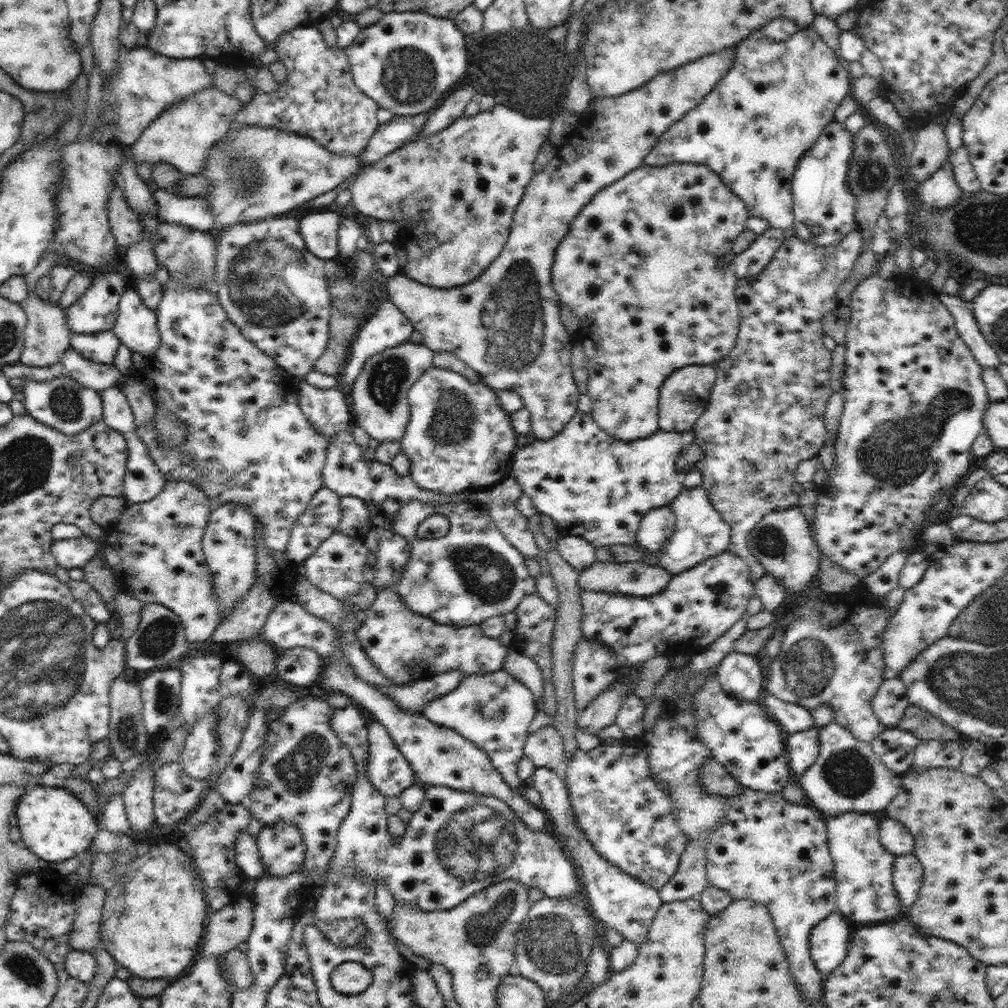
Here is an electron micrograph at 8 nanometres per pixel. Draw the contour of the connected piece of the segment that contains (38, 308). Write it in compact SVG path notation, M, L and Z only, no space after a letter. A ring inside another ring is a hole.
M52 252L47 256L42 257L36 268L29 274L25 275L27 280L27 300L26 306L23 308L27 314L27 323L23 330L25 338L24 346L21 352L19 362L30 367L49 367L56 364L62 358L62 355L68 350L71 345L68 321L65 315L66 308L62 308L58 302L52 302L51 299L40 298L35 293L35 285L39 277L45 272L50 272L50 269L56 264L63 254Z

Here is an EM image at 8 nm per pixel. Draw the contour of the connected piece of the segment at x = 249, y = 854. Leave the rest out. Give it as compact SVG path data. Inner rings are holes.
M243 830L237 836L235 849L236 862L240 867L242 875L256 880L268 876L257 847L257 841L246 830Z

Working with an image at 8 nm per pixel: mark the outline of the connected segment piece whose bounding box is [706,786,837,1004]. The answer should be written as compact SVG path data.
M744 786L740 794L723 797L725 819L708 835L706 842L709 884L726 890L733 900L753 900L768 909L782 941L790 974L800 987L802 997L811 1004L818 1003L824 997L825 982L810 955L810 932L837 908L835 866L829 853L824 816L808 801L802 805L786 801L781 792L768 793Z

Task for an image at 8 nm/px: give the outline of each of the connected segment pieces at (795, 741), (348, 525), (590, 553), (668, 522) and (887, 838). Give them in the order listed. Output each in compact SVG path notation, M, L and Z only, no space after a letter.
M812 727L802 732L785 735L783 743L788 751L790 768L796 774L802 775L814 764L819 755L819 729Z
M343 496L340 508L342 519L337 530L350 538L363 540L372 527L367 504L356 496Z
M565 536L553 543L562 558L570 563L576 572L586 570L597 561L595 546L579 536Z
M670 506L656 508L642 518L637 530L637 544L652 552L660 550L674 529L675 516Z
M890 817L879 822L879 841L896 857L912 853L915 845L911 832L899 820Z

